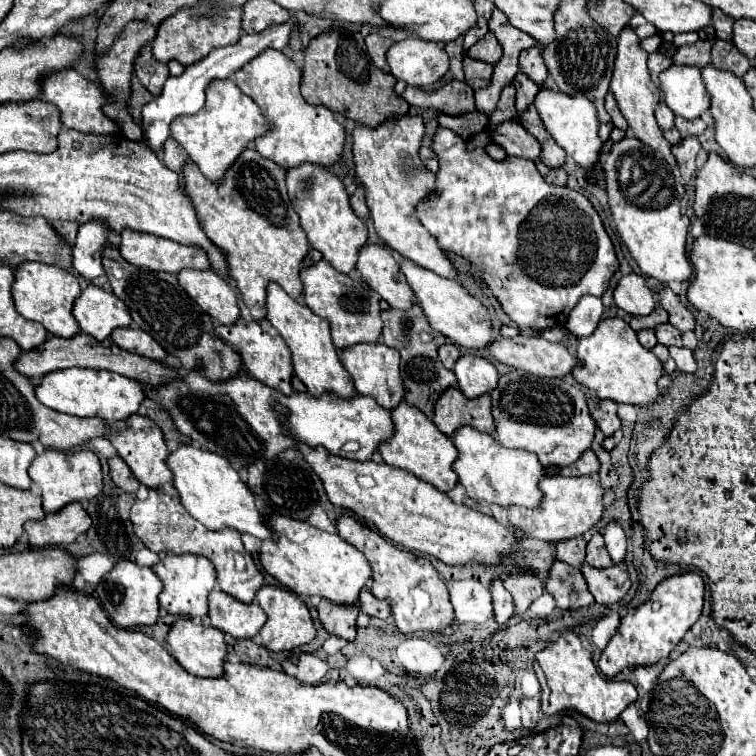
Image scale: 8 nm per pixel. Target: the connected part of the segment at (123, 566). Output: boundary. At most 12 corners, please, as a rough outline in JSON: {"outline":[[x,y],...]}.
{"outline":[[117,561],[97,585],[107,617],[153,625],[161,579],[151,567]]}

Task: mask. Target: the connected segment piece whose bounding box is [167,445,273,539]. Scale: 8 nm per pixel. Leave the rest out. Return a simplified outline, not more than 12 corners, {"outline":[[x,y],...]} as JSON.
{"outline":[[179,445],[167,457],[181,505],[207,529],[271,539],[231,463]]}

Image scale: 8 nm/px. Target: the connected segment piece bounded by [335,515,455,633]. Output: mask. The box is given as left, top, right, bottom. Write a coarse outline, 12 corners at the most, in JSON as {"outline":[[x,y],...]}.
{"outline":[[341,515],[367,557],[369,591],[401,633],[443,631],[455,613],[429,559]]}

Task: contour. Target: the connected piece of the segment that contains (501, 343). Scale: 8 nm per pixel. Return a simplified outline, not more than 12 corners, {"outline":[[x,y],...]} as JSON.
{"outline":[[543,337],[489,343],[495,361],[537,377],[577,365],[563,343]]}

